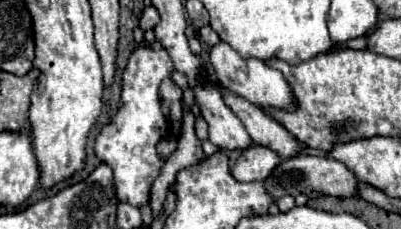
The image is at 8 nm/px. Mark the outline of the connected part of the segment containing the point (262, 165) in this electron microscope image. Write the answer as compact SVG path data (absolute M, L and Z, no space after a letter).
M253 146L241 152L237 162L231 168L231 174L239 182L255 182L255 180L265 180L269 172L281 162L281 158L265 148L265 146Z

